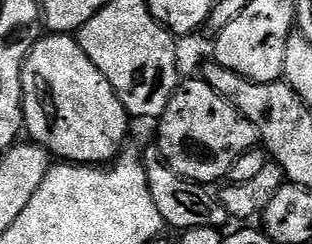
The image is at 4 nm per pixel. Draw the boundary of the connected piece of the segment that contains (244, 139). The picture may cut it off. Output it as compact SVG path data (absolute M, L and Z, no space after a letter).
M202 78L184 79L180 83L171 96L169 106L165 106L163 115L158 117L158 124L157 147L163 156L163 162L183 179L194 180L196 184L204 186L214 185L214 180L219 180L222 176L223 179L230 177L231 168L236 162L260 143L259 131L255 129L253 122L242 116L228 100L221 98L221 94L217 94L217 90L213 90L213 86L209 86Z

